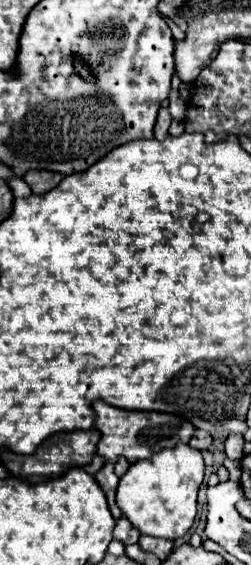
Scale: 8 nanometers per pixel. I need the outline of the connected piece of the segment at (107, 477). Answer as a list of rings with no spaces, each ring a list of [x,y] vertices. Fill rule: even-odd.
[[[110,461],[104,463],[104,467],[94,475],[94,479],[96,479],[98,485],[102,487],[106,499],[108,499],[108,507],[110,507],[112,515],[118,519],[122,513],[120,513],[120,509],[116,507],[116,501],[114,501],[114,497],[116,497],[116,485],[118,485],[118,477],[116,477],[116,473],[114,473],[114,463],[110,463]]]

